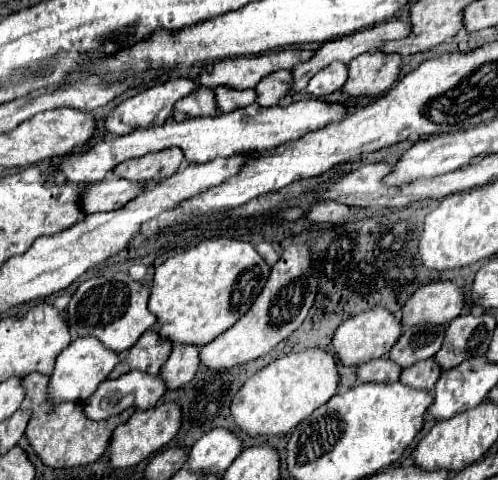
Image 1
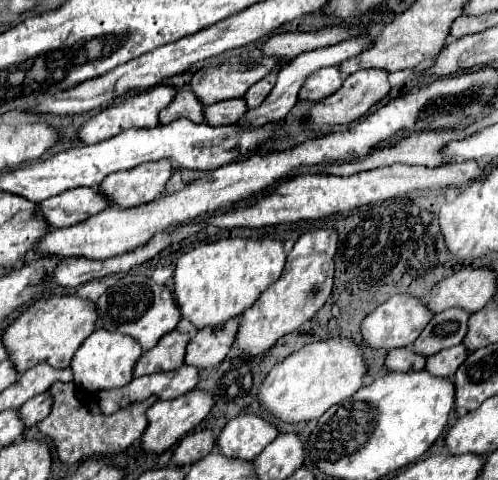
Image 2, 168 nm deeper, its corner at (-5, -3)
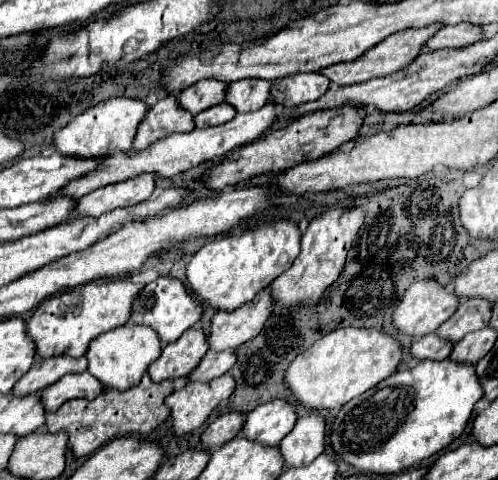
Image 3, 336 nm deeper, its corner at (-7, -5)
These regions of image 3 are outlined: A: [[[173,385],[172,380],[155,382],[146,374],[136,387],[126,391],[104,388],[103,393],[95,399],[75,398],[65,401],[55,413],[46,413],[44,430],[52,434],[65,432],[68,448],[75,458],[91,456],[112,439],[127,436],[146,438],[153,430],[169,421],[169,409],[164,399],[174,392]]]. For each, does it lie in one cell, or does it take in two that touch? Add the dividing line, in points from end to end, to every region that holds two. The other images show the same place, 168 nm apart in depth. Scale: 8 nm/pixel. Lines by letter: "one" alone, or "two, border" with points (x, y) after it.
A: one

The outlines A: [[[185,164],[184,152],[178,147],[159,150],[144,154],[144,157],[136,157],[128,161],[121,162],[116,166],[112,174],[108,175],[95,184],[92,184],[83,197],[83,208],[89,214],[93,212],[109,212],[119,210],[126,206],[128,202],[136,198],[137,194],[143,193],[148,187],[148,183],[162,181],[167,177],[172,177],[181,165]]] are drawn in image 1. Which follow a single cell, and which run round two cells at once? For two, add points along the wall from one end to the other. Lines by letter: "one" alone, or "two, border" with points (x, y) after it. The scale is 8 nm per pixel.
A: two, border (112, 174), (130, 178), (148, 182)

